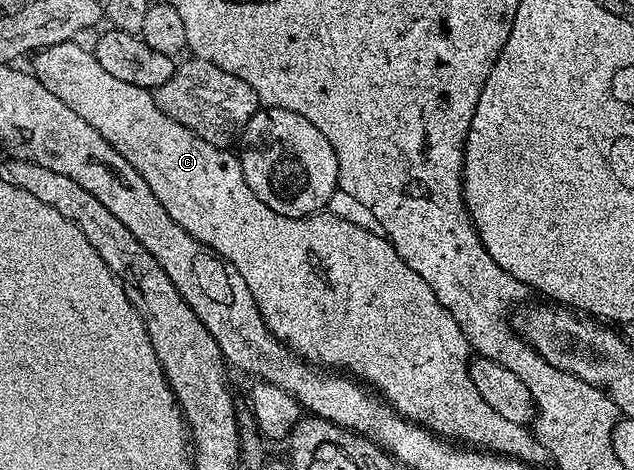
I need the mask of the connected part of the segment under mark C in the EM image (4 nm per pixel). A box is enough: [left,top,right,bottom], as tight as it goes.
[31,40,538,452]

